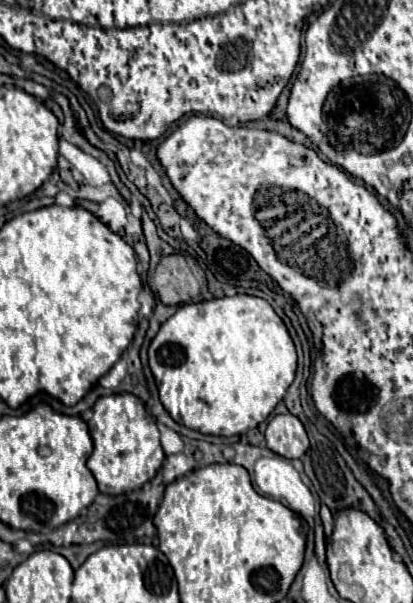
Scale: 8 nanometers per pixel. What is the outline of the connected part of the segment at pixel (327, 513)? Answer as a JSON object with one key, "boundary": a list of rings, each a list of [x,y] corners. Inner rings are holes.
{"boundary":[[[321,504],[319,514],[322,520],[325,536],[329,537],[333,532],[332,513],[326,505]]]}

